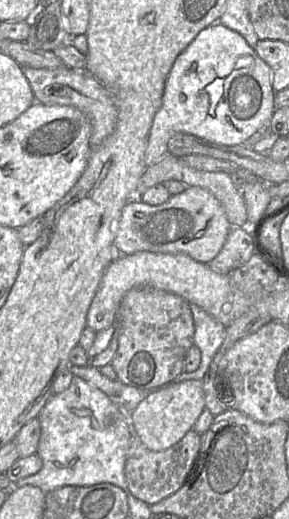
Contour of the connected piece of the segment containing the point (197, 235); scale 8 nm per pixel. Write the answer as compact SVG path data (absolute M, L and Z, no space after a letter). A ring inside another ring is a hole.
M199 186L187 187L182 193L171 196L161 205L149 205L138 199L132 199L123 208L115 226L114 250L122 255L139 251L166 254L186 254L194 260L208 264L221 251L232 226L218 199Z

